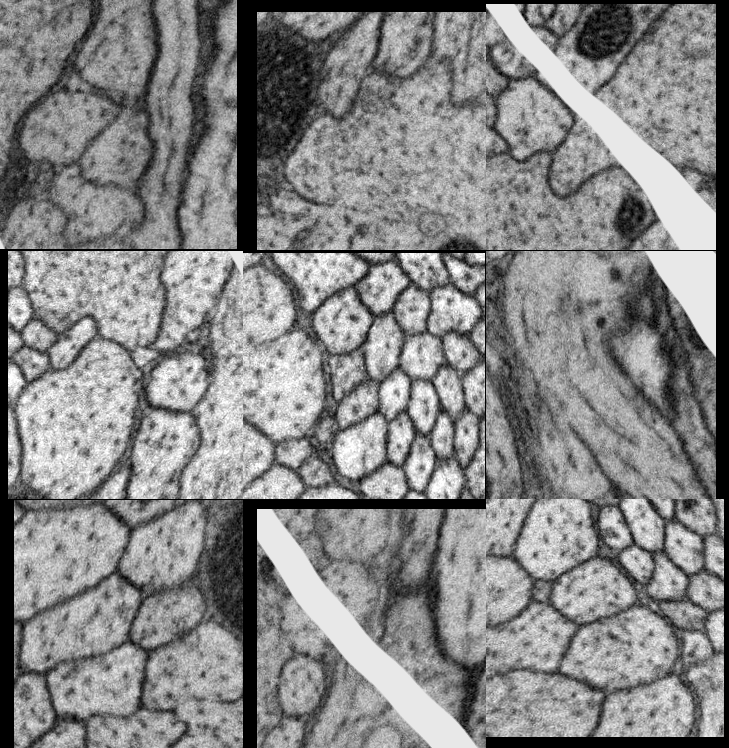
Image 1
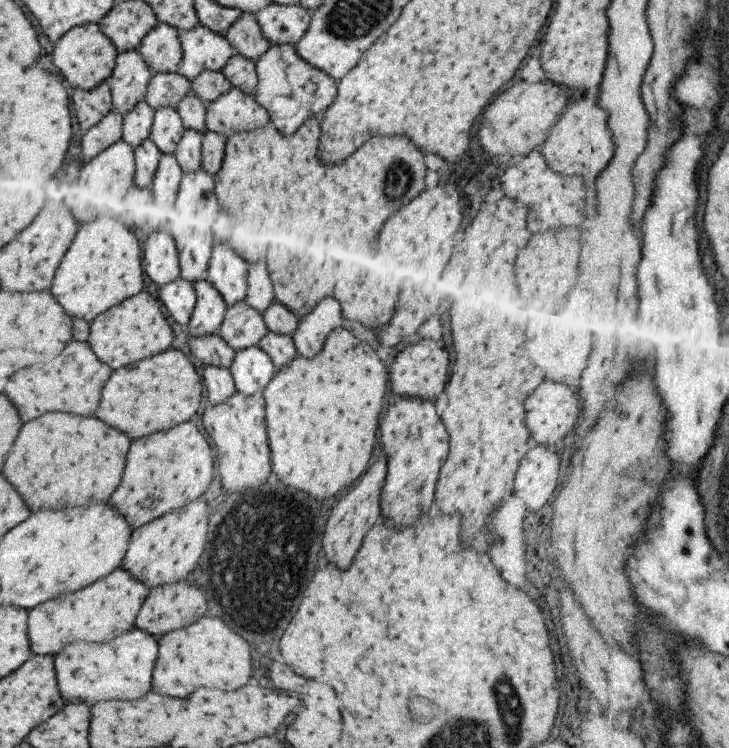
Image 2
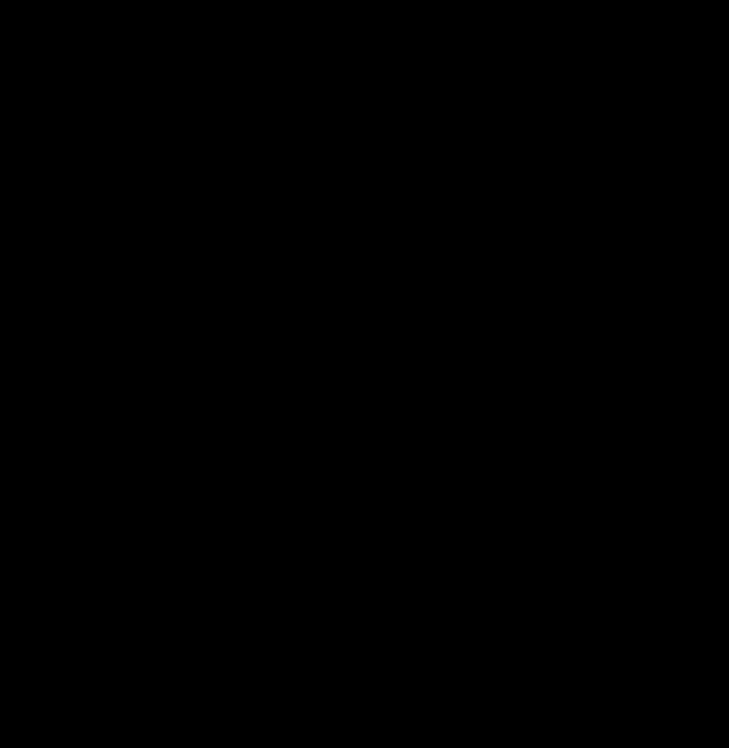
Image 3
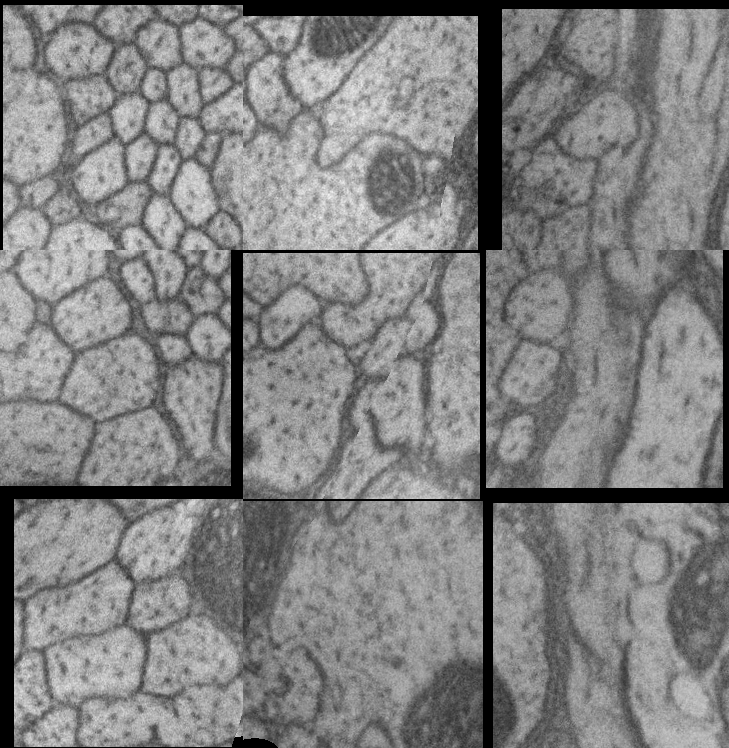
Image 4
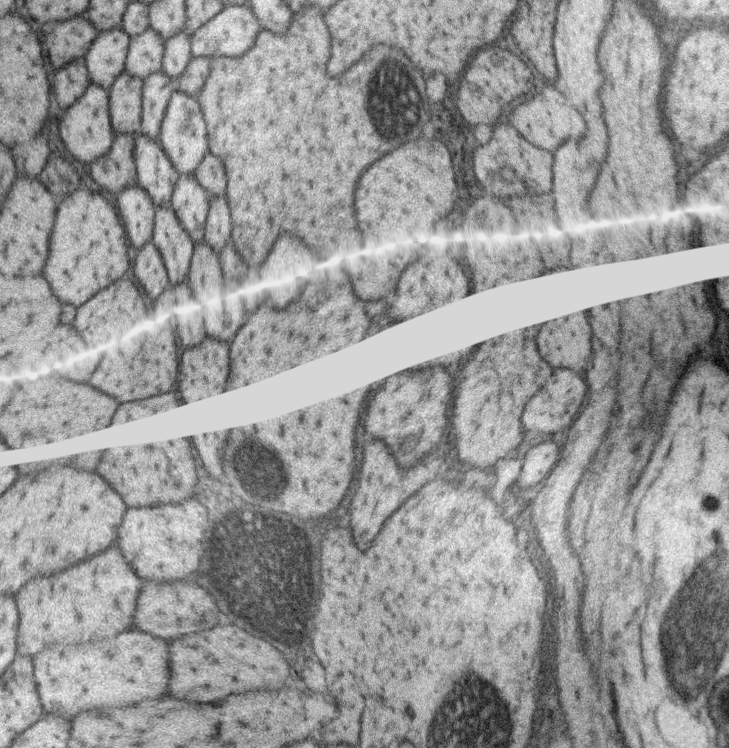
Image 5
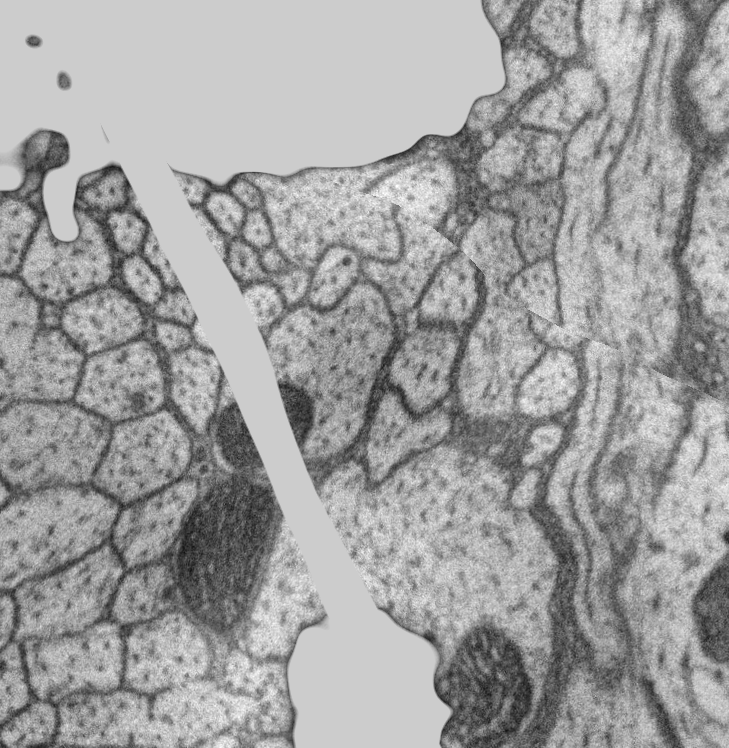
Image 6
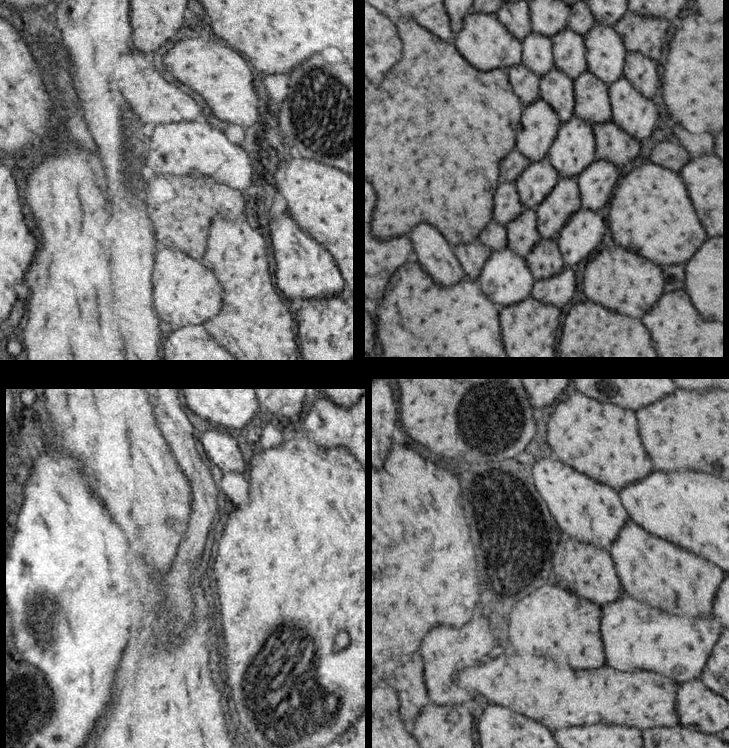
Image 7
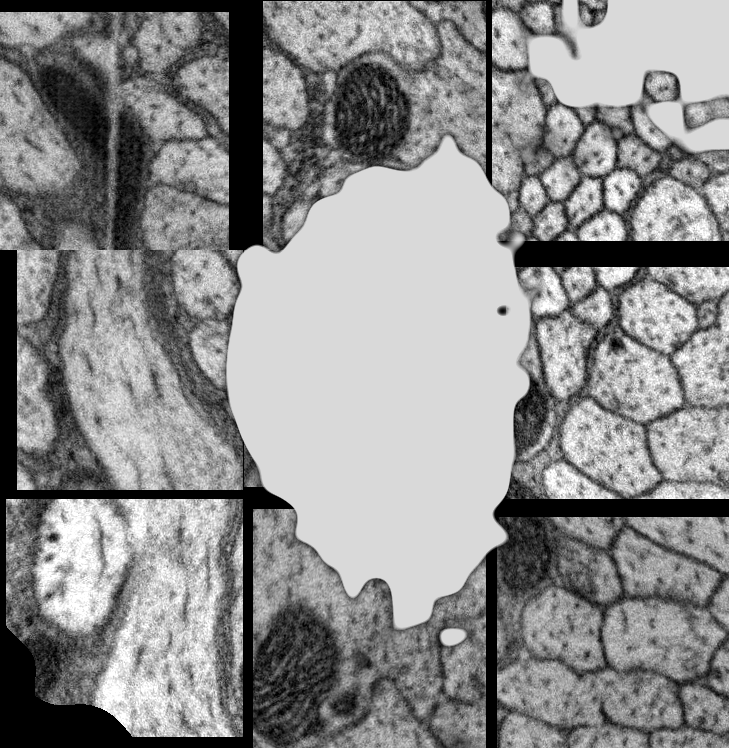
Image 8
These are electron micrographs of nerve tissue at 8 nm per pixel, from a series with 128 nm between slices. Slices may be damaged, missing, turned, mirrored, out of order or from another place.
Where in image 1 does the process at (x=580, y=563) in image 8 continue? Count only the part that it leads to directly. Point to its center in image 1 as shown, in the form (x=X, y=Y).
(x=161, y=617)

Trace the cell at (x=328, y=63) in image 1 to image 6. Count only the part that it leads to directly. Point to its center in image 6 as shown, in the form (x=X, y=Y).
(x=392, y=434)

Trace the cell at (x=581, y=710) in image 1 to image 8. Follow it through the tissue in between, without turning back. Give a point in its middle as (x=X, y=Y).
(x=728, y=446)

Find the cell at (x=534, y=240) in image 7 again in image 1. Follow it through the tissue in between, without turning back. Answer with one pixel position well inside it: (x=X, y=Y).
(x=709, y=592)

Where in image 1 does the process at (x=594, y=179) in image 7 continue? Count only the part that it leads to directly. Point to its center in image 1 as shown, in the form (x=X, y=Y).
(x=612, y=530)

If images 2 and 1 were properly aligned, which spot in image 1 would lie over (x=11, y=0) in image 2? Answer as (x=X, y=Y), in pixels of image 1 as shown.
(x=263, y=264)

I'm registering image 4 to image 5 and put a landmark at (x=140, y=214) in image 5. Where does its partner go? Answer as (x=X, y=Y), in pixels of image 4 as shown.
(x=137, y=238)

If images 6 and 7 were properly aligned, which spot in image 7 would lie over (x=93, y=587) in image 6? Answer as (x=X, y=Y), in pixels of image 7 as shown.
(x=642, y=576)

